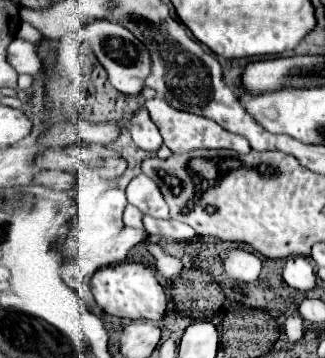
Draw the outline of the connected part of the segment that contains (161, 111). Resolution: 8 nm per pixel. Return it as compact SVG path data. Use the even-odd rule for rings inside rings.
M155 96L155 98L147 100L147 102L145 102L145 108L149 110L151 120L157 124L157 128L159 128L159 132L161 132L163 144L165 144L173 154L183 154L183 152L189 152L189 150L195 150L195 148L231 148L231 150L241 152L241 154L251 150L249 142L247 142L243 136L223 130L217 122L213 122L213 120L209 120L209 118L201 118L201 116L195 116L195 114L189 114L189 112L173 110L173 108L169 108L169 104L165 102L165 98L161 98L161 96Z

